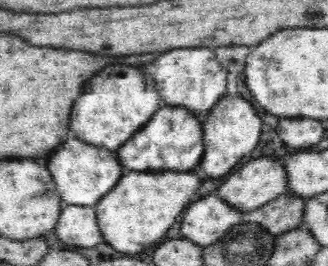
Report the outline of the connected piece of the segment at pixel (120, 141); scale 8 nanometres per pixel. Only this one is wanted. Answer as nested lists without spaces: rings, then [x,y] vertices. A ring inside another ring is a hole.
[[[115,64],[89,80],[85,92],[73,106],[69,134],[93,146],[119,149],[137,130],[141,130],[141,126],[145,126],[145,122],[149,122],[161,106],[164,105],[149,74],[143,74],[135,66]]]

